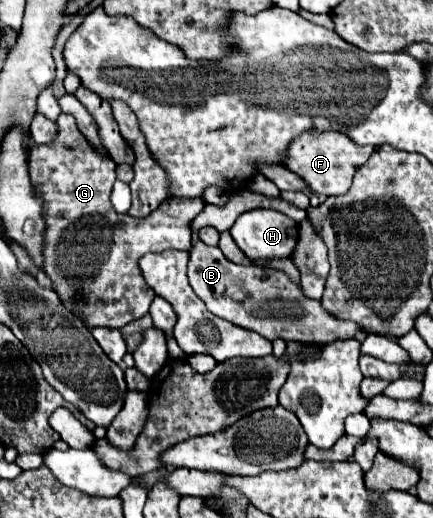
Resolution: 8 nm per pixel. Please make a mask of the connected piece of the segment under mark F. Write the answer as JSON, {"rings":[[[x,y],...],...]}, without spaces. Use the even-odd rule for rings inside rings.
{"rings":[[[305,131],[301,135],[297,135],[287,151],[285,151],[285,161],[283,167],[287,167],[289,171],[293,171],[295,175],[299,175],[311,189],[311,193],[315,195],[341,195],[351,187],[351,179],[355,175],[355,171],[367,163],[367,159],[371,157],[373,147],[371,145],[355,145],[345,133],[337,133],[337,131]]]}

